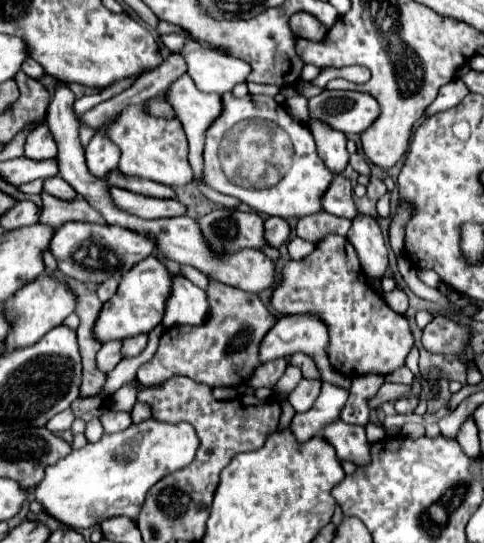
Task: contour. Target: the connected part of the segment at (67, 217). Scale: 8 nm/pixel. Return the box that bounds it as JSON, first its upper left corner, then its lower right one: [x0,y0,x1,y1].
[41,194,107,228]

